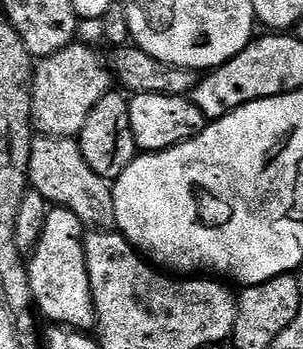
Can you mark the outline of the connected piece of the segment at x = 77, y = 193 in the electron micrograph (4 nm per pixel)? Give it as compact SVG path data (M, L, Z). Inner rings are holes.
M48 136L40 137L32 143L29 179L30 187L35 188L47 200L52 200L53 205L60 209L76 215L88 229L91 228L111 228L115 222L115 197L113 188L106 180L102 180L99 175L84 160L80 152L78 143L71 138L52 138Z

